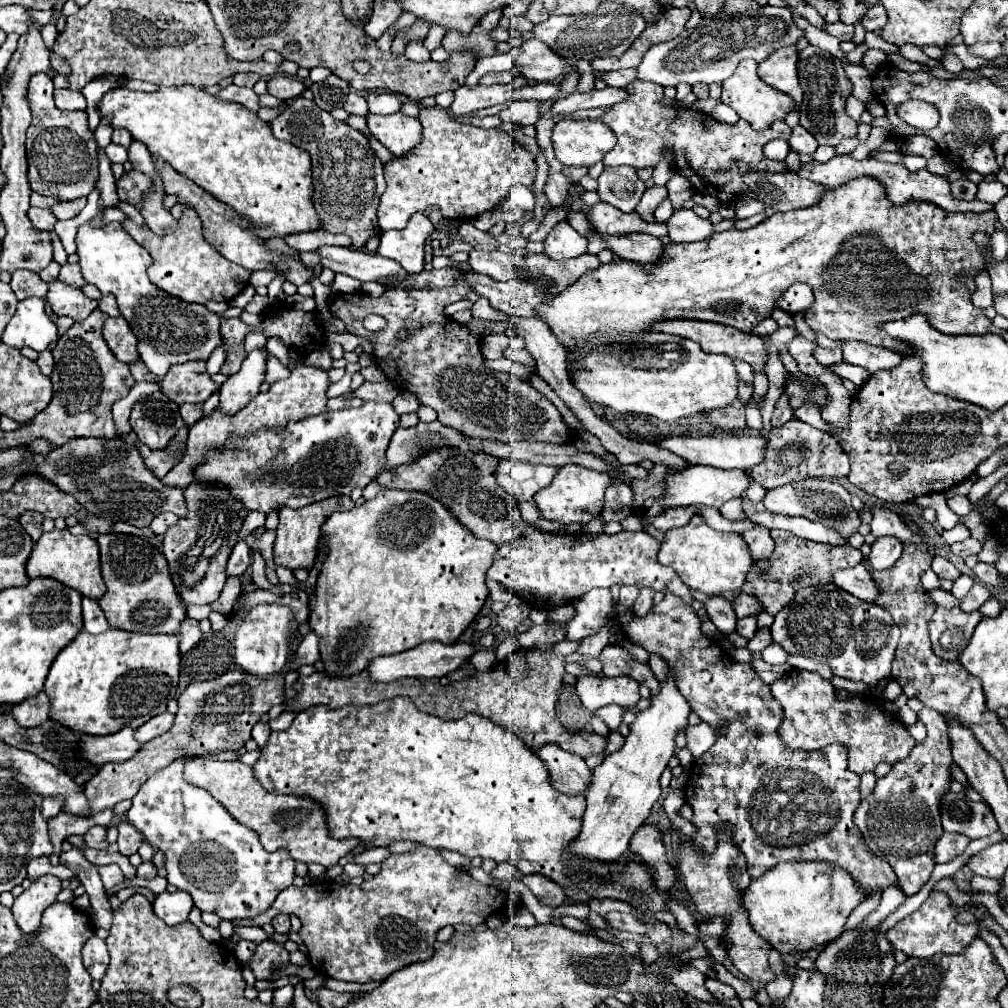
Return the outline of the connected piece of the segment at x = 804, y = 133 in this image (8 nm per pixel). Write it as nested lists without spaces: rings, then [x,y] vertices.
[[[796,126],[788,138],[790,150],[798,152],[798,154],[814,154],[814,150],[818,148],[816,140],[812,138],[812,134],[808,130],[804,130],[802,126]]]

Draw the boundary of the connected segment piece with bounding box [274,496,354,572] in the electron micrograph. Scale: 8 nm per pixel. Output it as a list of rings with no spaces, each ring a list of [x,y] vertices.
[[[348,496],[328,498],[324,502],[316,502],[312,506],[306,506],[304,510],[292,510],[286,508],[280,512],[280,524],[276,528],[276,542],[274,542],[274,562],[278,566],[284,566],[288,570],[312,570],[314,558],[316,558],[316,544],[320,538],[320,526],[326,522],[326,518],[336,510],[350,510],[354,508],[354,502]]]

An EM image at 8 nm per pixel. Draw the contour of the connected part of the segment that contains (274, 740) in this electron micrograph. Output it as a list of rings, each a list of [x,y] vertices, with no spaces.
[[[392,698],[392,700],[384,700],[380,704],[366,704],[366,706],[350,704],[340,710],[328,710],[326,706],[312,706],[308,710],[298,712],[288,730],[270,734],[268,744],[260,750],[260,758],[254,764],[254,776],[272,794],[292,794],[292,796],[302,796],[302,798],[310,798],[310,800],[318,802],[326,812],[328,834],[336,840],[354,836],[362,842],[370,842],[372,846],[390,846],[396,840],[410,840],[410,842],[416,842],[416,844],[422,844],[428,848],[436,848],[436,850],[442,850],[442,848],[454,850],[468,858],[480,856],[480,858],[492,858],[494,862],[512,862],[522,874],[542,874],[546,878],[552,878],[562,888],[584,890],[596,898],[618,898],[618,900],[628,902],[634,908],[648,910],[648,912],[664,912],[666,910],[664,902],[668,900],[670,892],[660,894],[660,890],[652,890],[652,886],[648,886],[648,872],[644,870],[644,866],[636,866],[636,862],[626,860],[622,870],[620,870],[618,862],[616,862],[616,866],[612,866],[612,870],[608,870],[608,866],[596,866],[596,862],[568,862],[568,866],[564,866],[564,862],[560,862],[560,850],[564,850],[564,846],[568,846],[568,842],[572,838],[576,838],[576,834],[580,832],[580,814],[584,814],[584,798],[580,798],[580,796],[568,798],[568,796],[556,792],[548,782],[548,770],[544,768],[544,762],[540,762],[538,756],[526,748],[522,738],[516,736],[514,732],[506,730],[504,726],[494,724],[488,718],[482,718],[478,714],[466,714],[462,720],[440,720],[436,716],[428,716],[428,714],[420,712],[414,706],[414,702],[408,698]]]

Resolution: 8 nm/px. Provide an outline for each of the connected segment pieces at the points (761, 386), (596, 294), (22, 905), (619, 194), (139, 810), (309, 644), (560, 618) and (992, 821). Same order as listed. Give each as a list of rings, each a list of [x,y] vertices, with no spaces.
[[[756,372],[756,376],[754,376],[754,394],[756,394],[756,398],[762,398],[766,394],[766,390],[768,390],[766,374]]]
[[[856,178],[852,182],[848,182],[848,186],[840,186],[836,190],[832,190],[832,194],[828,194],[828,198],[824,198],[824,202],[820,202],[820,206],[810,206],[808,210],[796,210],[796,212],[788,212],[788,214],[772,214],[770,218],[766,218],[764,222],[748,228],[748,230],[730,230],[730,232],[722,232],[722,234],[714,234],[708,242],[690,242],[690,244],[666,244],[664,250],[664,262],[660,262],[660,266],[654,268],[644,268],[636,262],[628,262],[628,260],[620,260],[620,262],[610,262],[610,264],[602,264],[598,270],[594,270],[594,274],[586,274],[584,278],[580,278],[576,284],[568,286],[564,292],[560,292],[558,296],[548,298],[548,302],[544,302],[544,306],[540,306],[538,316],[552,328],[552,332],[556,334],[556,338],[560,338],[560,344],[566,346],[568,352],[576,352],[576,338],[584,338],[586,342],[592,340],[594,332],[606,332],[612,338],[620,338],[620,342],[636,342],[636,338],[644,332],[650,332],[648,326],[652,326],[652,322],[660,322],[662,318],[696,318],[696,320],[704,320],[704,322],[718,322],[724,326],[732,326],[736,330],[742,332],[752,332],[754,326],[758,326],[762,320],[770,318],[772,308],[776,304],[776,300],[794,284],[794,282],[806,282],[812,290],[814,290],[814,304],[802,312],[806,324],[818,332],[824,334],[832,340],[860,340],[872,346],[884,346],[890,348],[902,356],[908,356],[908,350],[912,350],[908,344],[888,336],[880,326],[884,322],[892,322],[898,318],[908,318],[912,314],[924,314],[930,322],[932,328],[936,328],[942,334],[1004,334],[1002,330],[994,328],[994,324],[984,316],[982,310],[974,308],[970,302],[970,292],[960,286],[956,282],[956,276],[960,272],[976,276],[976,272],[984,270],[984,256],[978,250],[976,242],[972,240],[972,232],[982,230],[982,232],[994,232],[996,230],[996,216],[992,212],[984,212],[984,214],[974,214],[974,212],[964,212],[964,214],[948,214],[946,210],[940,210],[938,206],[932,206],[930,202],[914,202],[912,206],[892,206],[888,202],[888,198],[884,198],[884,188],[880,186],[880,182],[872,180],[872,178]]]
[[[40,876],[28,890],[24,890],[12,906],[12,914],[22,932],[30,934],[40,928],[40,918],[44,910],[56,900],[62,890],[60,880],[56,876]]]
[[[606,166],[598,178],[600,198],[622,212],[634,212],[644,190],[646,186],[638,180],[636,170],[632,170],[630,166]]]
[[[182,758],[174,760],[170,766],[160,770],[156,776],[148,778],[148,782],[140,788],[140,792],[132,798],[132,808],[126,814],[128,822],[136,826],[150,842],[150,846],[158,848],[166,856],[168,882],[178,890],[184,890],[192,896],[194,906],[202,912],[214,912],[222,920],[236,918],[254,918],[266,912],[276,896],[286,890],[294,880],[294,864],[286,850],[266,852],[256,832],[248,830],[248,826],[240,826],[206,790],[198,786],[188,786],[182,778]]]
[[[310,630],[308,636],[304,636],[304,640],[300,642],[294,660],[292,660],[292,668],[298,670],[304,664],[314,664],[320,658],[320,650],[318,650],[318,636]]]
[[[568,602],[568,604],[564,604],[564,606],[556,606],[556,608],[549,610],[548,620],[558,622],[558,624],[564,624],[564,622],[570,622],[570,620],[574,618],[574,614],[576,614],[576,610],[574,610],[572,602]]]
[[[946,792],[940,800],[940,818],[944,832],[984,838],[998,830],[996,818],[986,802],[972,802],[964,792]]]

